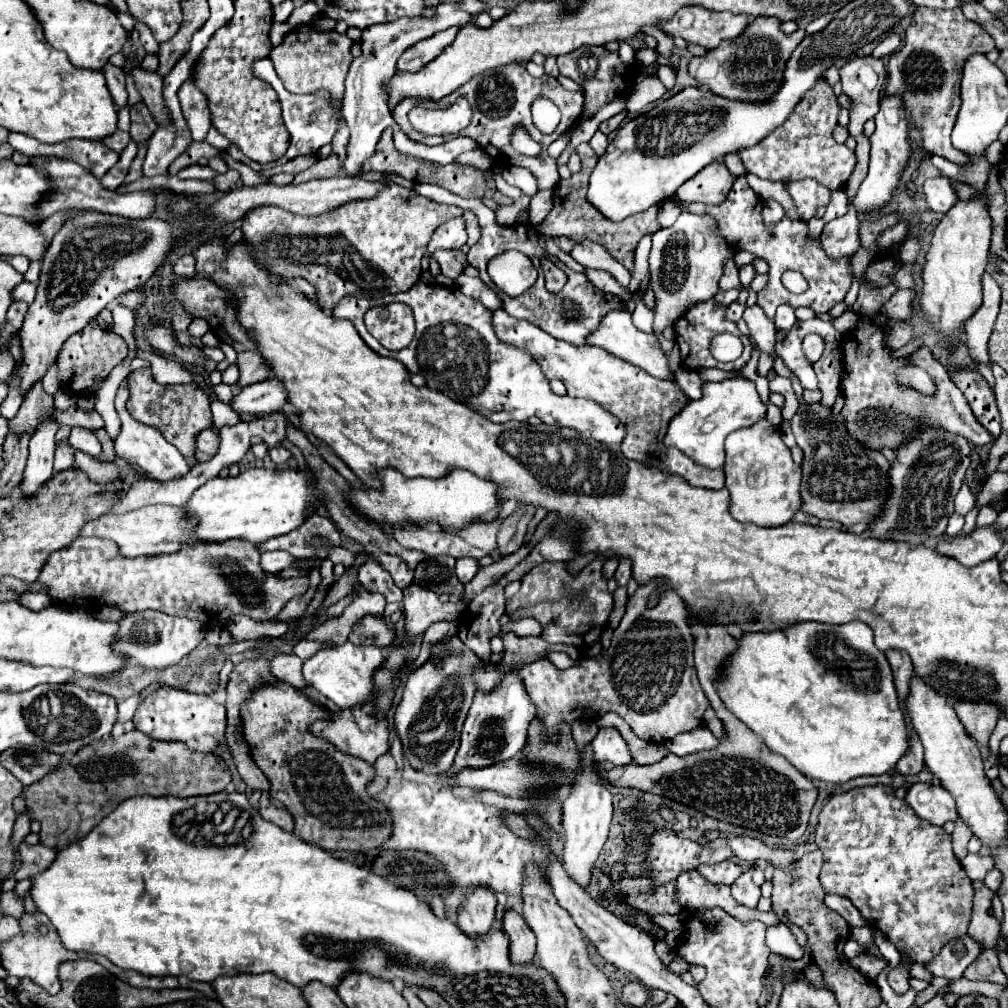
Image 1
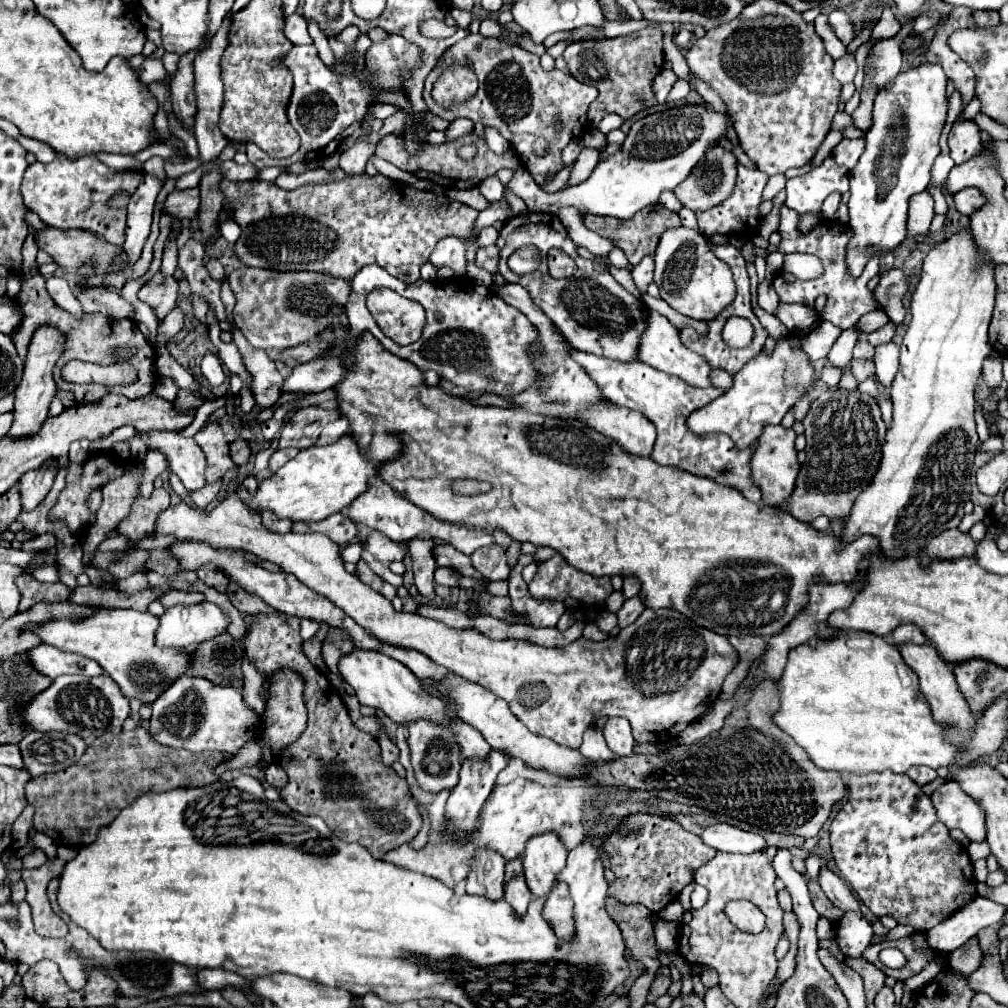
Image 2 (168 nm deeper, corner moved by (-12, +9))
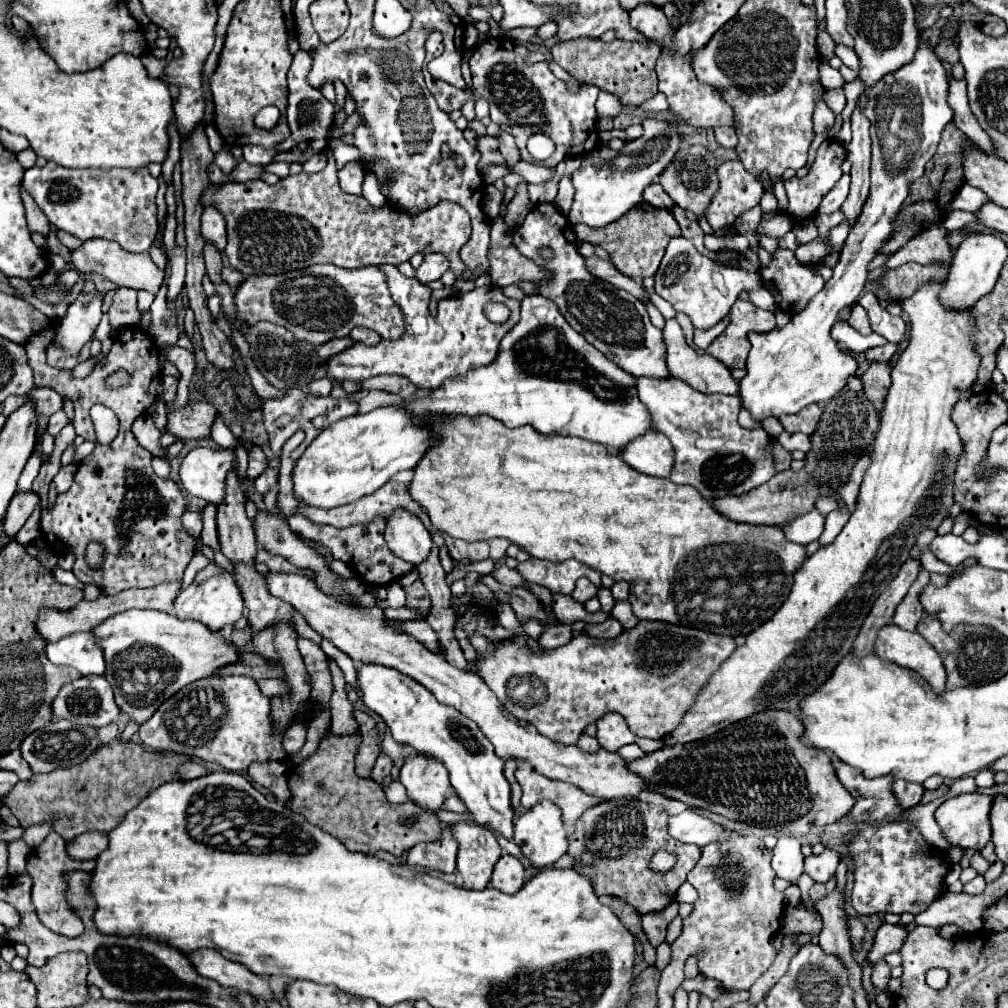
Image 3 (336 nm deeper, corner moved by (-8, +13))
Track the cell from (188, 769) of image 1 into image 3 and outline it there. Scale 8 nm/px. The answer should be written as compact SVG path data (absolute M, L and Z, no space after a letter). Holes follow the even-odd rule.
M115 739L109 745L99 747L87 761L75 767L55 769L53 773L41 773L33 775L29 781L19 781L5 797L5 805L19 819L21 827L37 825L55 813L57 819L53 829L71 843L87 831L113 831L113 827L117 827L121 819L125 819L125 815L155 787L175 781L177 767L185 761L189 761L187 755L157 753L139 743L121 743Z

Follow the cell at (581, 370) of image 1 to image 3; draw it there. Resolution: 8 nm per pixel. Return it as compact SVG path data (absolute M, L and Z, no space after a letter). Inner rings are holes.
M639 377L637 379L637 391L639 399L645 403L645 407L651 413L651 419L655 427L667 435L675 447L675 467L671 473L671 481L677 485L691 485L695 487L705 499L715 499L715 497L727 497L727 495L743 495L749 493L751 489L763 485L769 481L775 471L773 471L773 451L769 451L769 435L763 429L743 429L737 423L737 415L741 409L739 397L731 395L705 395L689 387L681 379L647 379Z

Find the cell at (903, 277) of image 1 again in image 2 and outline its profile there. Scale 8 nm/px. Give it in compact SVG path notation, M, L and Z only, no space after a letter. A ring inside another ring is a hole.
M891 269L891 271L881 275L881 281L873 291L873 297L877 299L877 303L883 309L887 309L889 319L895 325L903 323L906 316L902 299L903 295L907 293L907 287L909 287L909 277L901 269Z

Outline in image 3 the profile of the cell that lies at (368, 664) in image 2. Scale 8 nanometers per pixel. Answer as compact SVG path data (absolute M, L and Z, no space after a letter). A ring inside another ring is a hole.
M363 665L357 675L363 703L373 713L381 715L391 729L393 739L411 745L419 755L443 763L449 771L449 783L465 803L471 819L477 825L511 839L515 809L511 807L511 789L503 775L503 759L495 755L491 741L481 733L481 729L455 707L437 703L431 691L391 667Z

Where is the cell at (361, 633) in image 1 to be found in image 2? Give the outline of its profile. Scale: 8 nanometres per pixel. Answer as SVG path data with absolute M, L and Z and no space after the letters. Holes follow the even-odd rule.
M235 493L207 513L183 501L171 505L157 515L153 535L173 535L179 541L207 543L211 547L245 549L261 559L277 563L307 587L331 599L381 643L421 651L437 665L493 691L509 703L511 713L519 717L529 731L569 749L579 749L583 731L603 715L629 719L635 741L643 741L643 731L655 733L659 741L679 735L689 723L711 709L721 693L723 679L737 661L737 651L727 637L697 627L689 619L685 625L685 615L673 609L653 611L645 607L637 621L621 629L617 637L607 637L599 643L581 637L557 649L517 639L495 641L473 627L453 629L417 613L395 611L391 601L343 569L337 543L321 533L275 535L261 525L261 517L253 515ZM633 635L637 647L637 687L627 675L625 661Z

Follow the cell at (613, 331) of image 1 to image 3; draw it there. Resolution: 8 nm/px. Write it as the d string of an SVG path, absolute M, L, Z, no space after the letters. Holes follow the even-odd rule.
M669 319L665 329L663 329L665 345L667 345L667 365L673 377L683 379L689 383L693 389L701 393L721 393L721 395L737 395L737 381L731 377L729 367L725 367L719 359L713 359L709 353L697 353L693 347L687 345L683 329L675 319Z

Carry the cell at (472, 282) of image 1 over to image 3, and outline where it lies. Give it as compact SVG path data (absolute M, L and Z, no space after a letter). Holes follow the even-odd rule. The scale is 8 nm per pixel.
M525 295L521 301L521 321L503 337L499 355L493 363L475 367L473 371L467 371L467 375L457 375L457 379L445 379L445 383L433 389L427 397L405 399L397 405L379 407L365 415L359 413L341 419L319 433L293 469L295 497L305 505L331 509L377 491L397 471L417 467L425 451L437 445L437 437L431 431L431 419L451 415L491 415L509 429L531 425L543 435L575 435L601 443L613 453L623 451L633 439L655 429L649 419L649 411L645 411L645 405L637 399L637 379L615 363L609 363L601 351L573 331L553 301L543 295Z

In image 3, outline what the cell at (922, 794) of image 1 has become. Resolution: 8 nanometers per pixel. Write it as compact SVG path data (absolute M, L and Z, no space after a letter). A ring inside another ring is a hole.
M965 793L947 799L937 811L935 821L943 831L943 837L953 847L981 851L991 839L989 807L993 805L991 795Z

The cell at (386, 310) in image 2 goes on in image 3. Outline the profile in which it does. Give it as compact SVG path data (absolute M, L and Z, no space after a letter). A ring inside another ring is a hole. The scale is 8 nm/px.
M313 265L309 273L251 275L235 291L235 303L241 321L273 321L311 345L349 337L353 327L373 329L383 339L397 339L405 329L403 313L391 299L387 279L379 267L341 269L335 265Z

